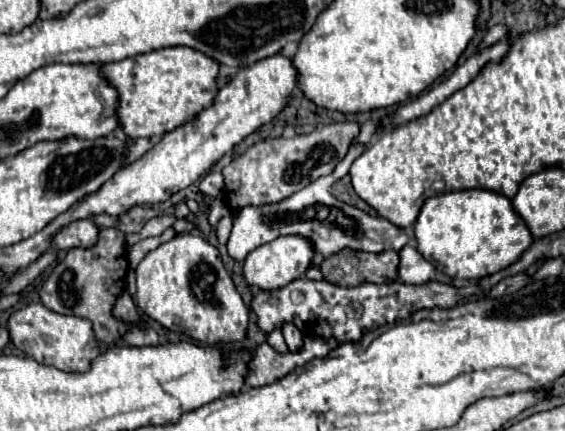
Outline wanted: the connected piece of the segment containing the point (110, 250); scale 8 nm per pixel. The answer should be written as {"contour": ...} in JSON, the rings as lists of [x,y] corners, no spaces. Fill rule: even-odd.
{"contour":[[[101,229],[99,243],[91,249],[69,249],[63,261],[59,261],[49,277],[39,287],[39,297],[45,307],[55,313],[75,315],[89,319],[97,341],[113,345],[127,331],[127,325],[111,315],[111,307],[119,293],[125,289],[127,275],[127,251],[123,247],[125,235],[119,229]]]}

